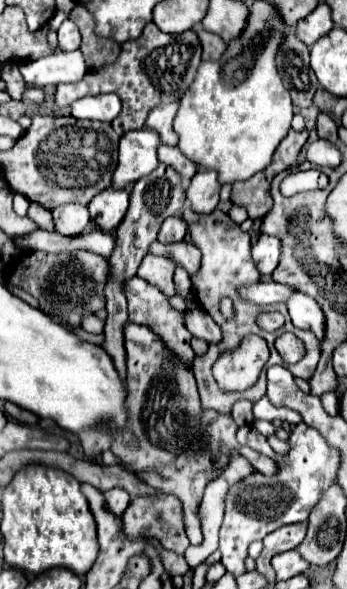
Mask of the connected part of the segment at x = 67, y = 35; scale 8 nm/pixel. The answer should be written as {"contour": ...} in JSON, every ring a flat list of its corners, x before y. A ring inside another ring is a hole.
{"contour":[[64,20,58,28,58,48,64,52,76,50,80,46,80,32,72,20]]}

